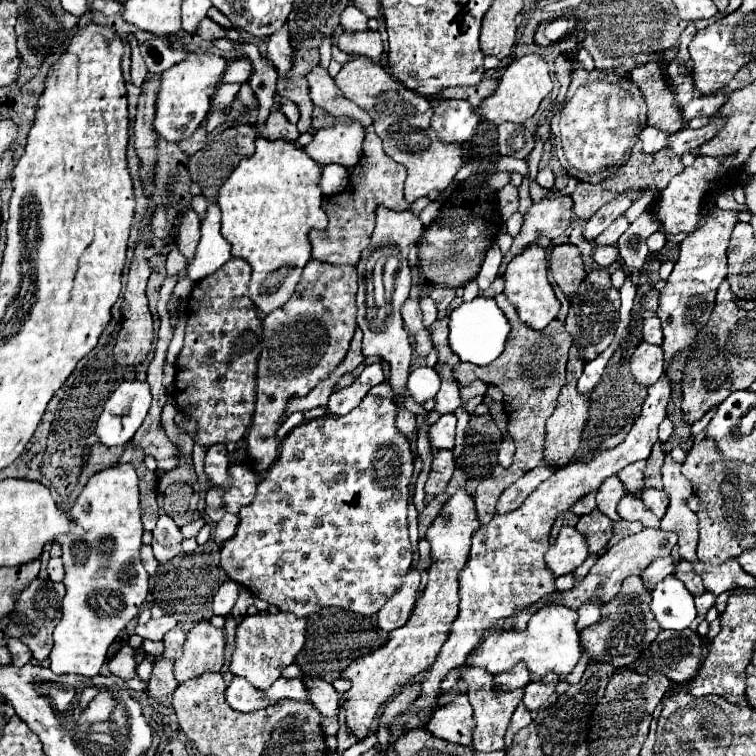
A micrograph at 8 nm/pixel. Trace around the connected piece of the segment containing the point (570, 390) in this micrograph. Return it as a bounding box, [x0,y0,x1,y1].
[544,345,590,467]

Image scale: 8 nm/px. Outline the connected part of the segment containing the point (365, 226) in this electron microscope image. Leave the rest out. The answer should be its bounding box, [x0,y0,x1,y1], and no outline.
[310,125,430,265]

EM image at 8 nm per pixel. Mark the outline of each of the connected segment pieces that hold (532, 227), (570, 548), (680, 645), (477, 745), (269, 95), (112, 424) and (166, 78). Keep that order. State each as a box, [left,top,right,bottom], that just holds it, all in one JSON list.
[[500,197,572,275],[546,525,588,577],[630,629,702,683],[459,667,524,751],[235,42,278,123],[98,381,150,445],[154,53,228,143]]

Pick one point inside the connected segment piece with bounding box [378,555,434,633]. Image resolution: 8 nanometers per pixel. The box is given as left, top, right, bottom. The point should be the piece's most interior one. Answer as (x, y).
(396, 612)

